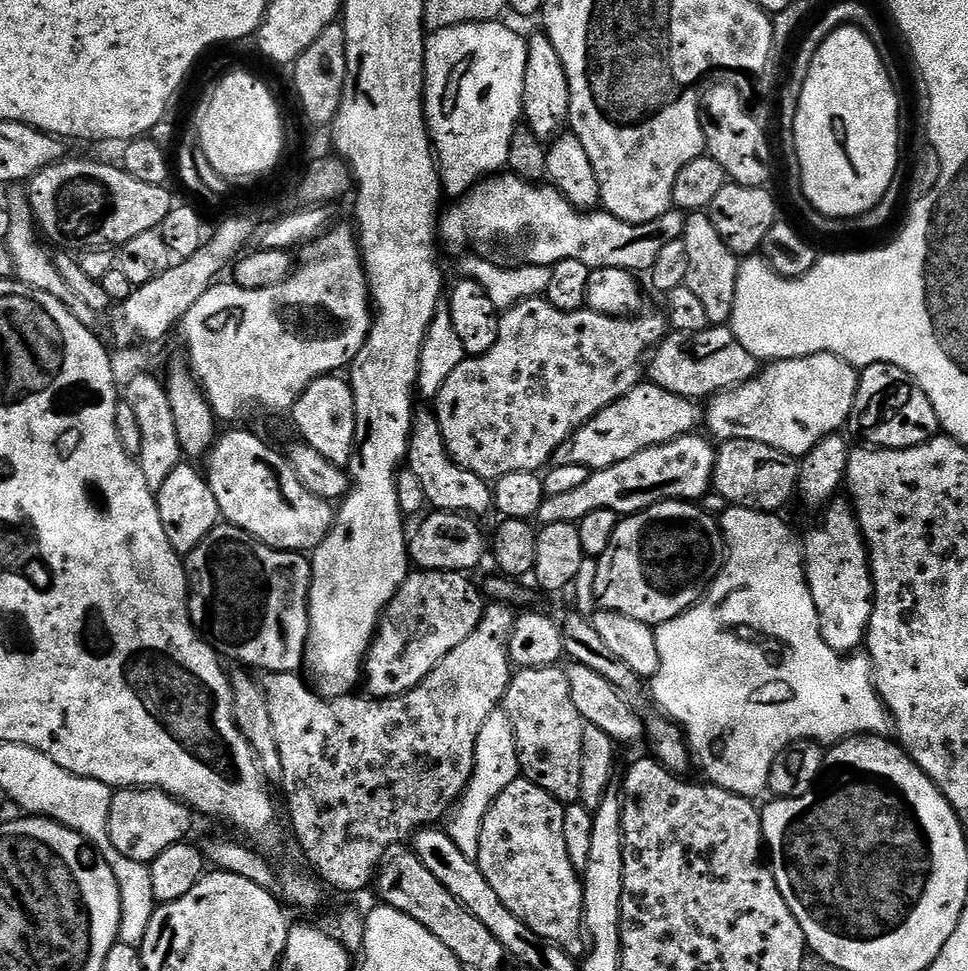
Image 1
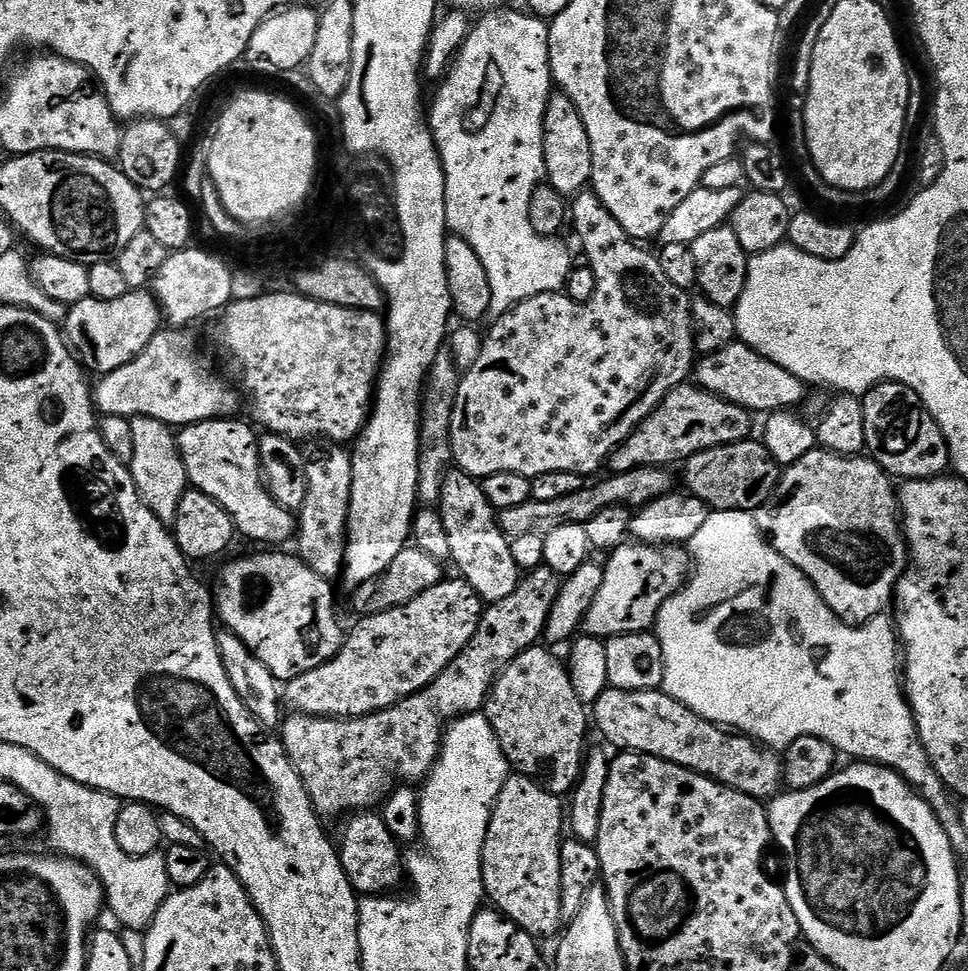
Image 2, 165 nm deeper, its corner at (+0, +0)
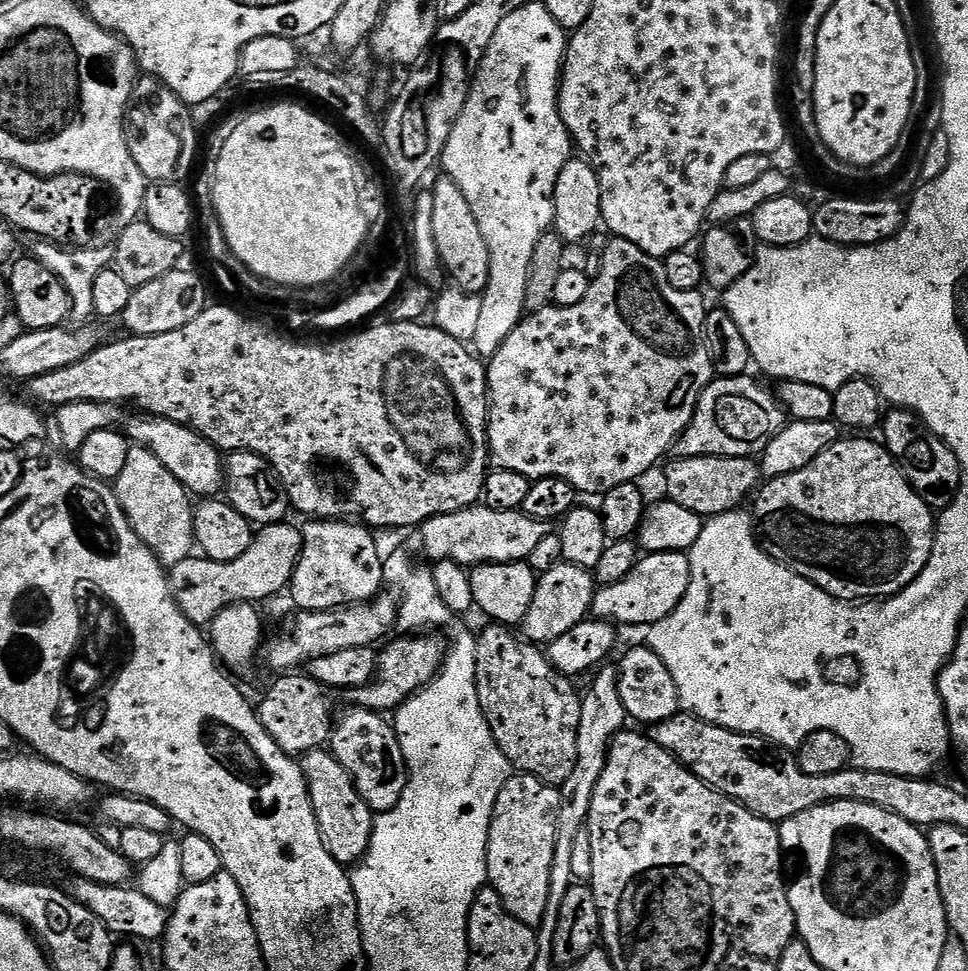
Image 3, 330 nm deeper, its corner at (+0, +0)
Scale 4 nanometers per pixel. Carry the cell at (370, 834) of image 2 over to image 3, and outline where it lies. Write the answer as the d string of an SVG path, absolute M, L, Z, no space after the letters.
M328 750L303 753L299 761L304 781L308 787L308 797L318 822L318 830L322 834L322 842L326 850L337 862L345 866L355 865L363 860L370 846L374 813L370 806L358 794L350 774L338 762L338 758Z

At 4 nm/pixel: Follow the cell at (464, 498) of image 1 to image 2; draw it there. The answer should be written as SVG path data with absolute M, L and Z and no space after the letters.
M459 470L445 471L438 507L450 537L451 563L456 564L462 579L474 586L485 605L497 604L514 594L522 579L522 569L514 562L512 541L501 530L498 509L486 498L483 483Z

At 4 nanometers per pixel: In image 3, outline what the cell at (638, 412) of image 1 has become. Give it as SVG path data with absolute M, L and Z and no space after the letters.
M745 374L743 376L721 376L719 378L713 378L707 386L705 386L704 391L701 392L699 400L696 402L696 409L692 415L692 421L690 426L685 430L684 435L676 441L676 446L674 449L675 455L677 457L683 458L685 456L746 456L749 458L756 458L761 455L761 452L770 443L771 438L777 431L779 431L786 424L786 413L777 397L772 396L759 384L756 380L751 380L751 375Z

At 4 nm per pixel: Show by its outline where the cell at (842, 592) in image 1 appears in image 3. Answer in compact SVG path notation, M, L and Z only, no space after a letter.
M841 438L835 444L829 445L824 452L818 454L812 462L803 466L802 469L794 470L793 473L788 473L785 476L769 479L759 489L755 500L756 505L750 508L750 515L760 549L766 555L772 556L775 560L786 565L790 570L794 570L802 578L806 578L810 582L814 582L822 590L826 590L826 594L830 594L836 600L868 602L873 598L895 596L907 584L919 578L932 553L932 538L936 535L933 509L912 489L899 464L896 463L896 460L890 455L883 443L877 441L875 444L872 440L847 440L847 438Z

